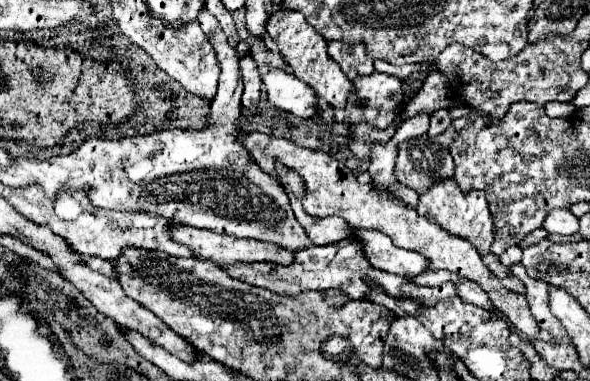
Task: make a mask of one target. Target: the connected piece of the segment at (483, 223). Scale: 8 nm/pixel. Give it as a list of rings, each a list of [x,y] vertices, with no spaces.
[[[451,179],[451,181],[445,181],[445,183],[437,183],[437,187],[431,187],[429,191],[425,191],[423,195],[419,195],[419,205],[417,205],[417,213],[419,215],[425,215],[425,217],[433,217],[433,221],[437,225],[441,225],[443,229],[447,229],[449,233],[461,237],[461,239],[467,239],[471,241],[483,263],[501,279],[501,283],[513,291],[513,293],[523,293],[525,295],[525,285],[499,261],[497,255],[493,255],[489,251],[491,243],[493,243],[493,237],[495,237],[495,225],[493,225],[493,219],[491,219],[491,213],[489,213],[489,205],[487,205],[487,199],[485,199],[485,193],[483,191],[469,191],[469,193],[461,193],[461,189],[457,187],[457,183]]]

